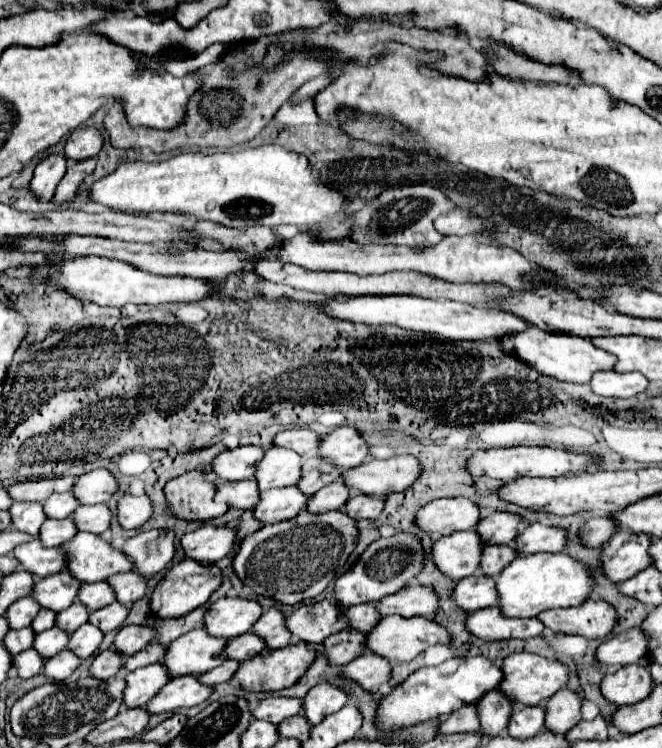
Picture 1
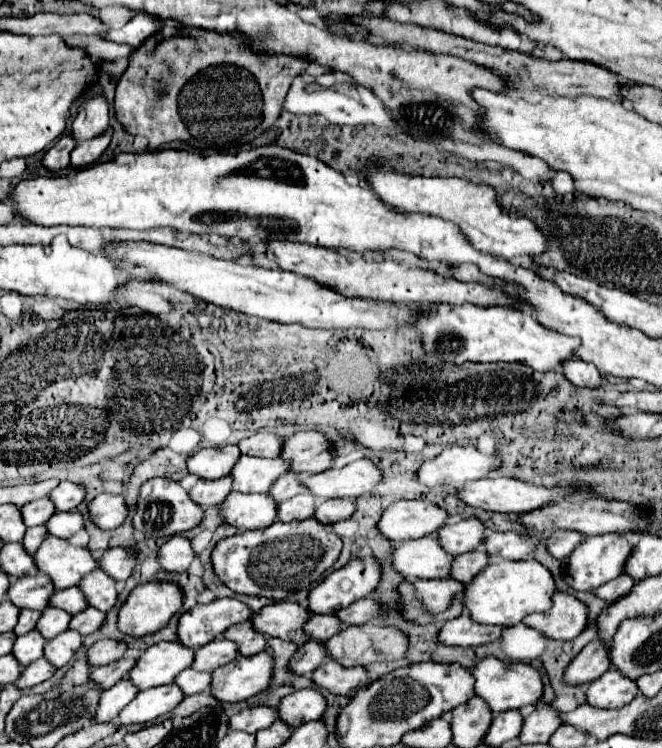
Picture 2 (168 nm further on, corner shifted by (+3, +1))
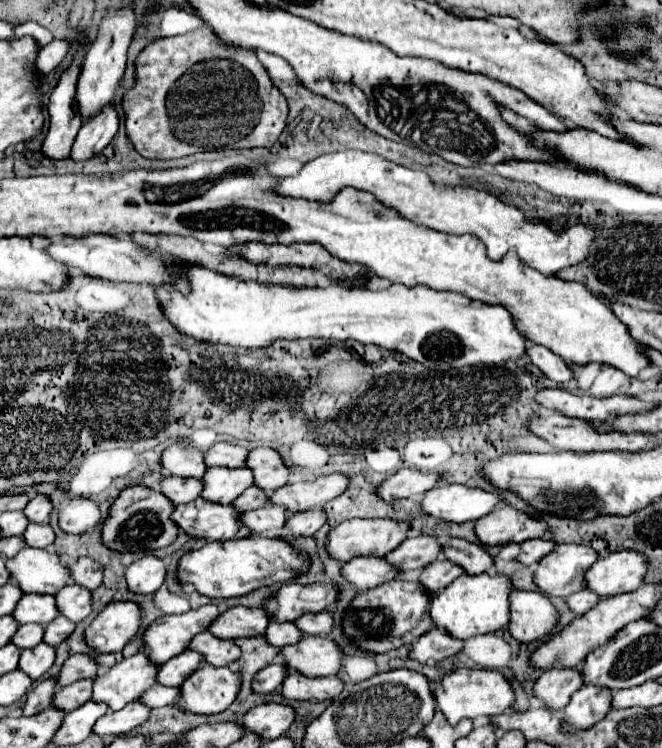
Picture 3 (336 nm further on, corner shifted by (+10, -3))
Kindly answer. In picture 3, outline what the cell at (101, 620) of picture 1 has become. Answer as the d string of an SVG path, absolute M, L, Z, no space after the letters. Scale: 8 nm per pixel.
M58 615L58 619L54 619L50 625L46 625L44 631L44 641L50 645L60 645L72 631L74 631L76 623L66 619L64 615Z

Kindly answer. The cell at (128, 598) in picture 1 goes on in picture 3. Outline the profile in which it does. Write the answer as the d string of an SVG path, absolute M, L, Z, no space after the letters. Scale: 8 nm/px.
M78 583L62 587L62 591L58 591L56 595L56 603L60 613L76 623L92 613L92 593Z

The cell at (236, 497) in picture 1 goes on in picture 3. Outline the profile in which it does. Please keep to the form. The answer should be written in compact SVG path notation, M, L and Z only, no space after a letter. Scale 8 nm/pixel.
M164 477L162 483L162 493L174 503L174 505L182 505L182 503L190 503L194 499L198 499L204 491L204 483L200 479L184 479L184 477Z

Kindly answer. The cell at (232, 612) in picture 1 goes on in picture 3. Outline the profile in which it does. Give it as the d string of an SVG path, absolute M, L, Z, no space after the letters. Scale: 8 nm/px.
M204 605L182 615L164 615L156 619L144 635L144 643L150 647L150 661L162 665L168 659L184 653L190 639L206 631L218 615L220 609L216 605Z

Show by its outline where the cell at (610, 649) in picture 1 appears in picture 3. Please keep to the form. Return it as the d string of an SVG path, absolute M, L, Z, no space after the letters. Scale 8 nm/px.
M548 669L534 685L534 695L542 699L548 709L564 709L570 695L584 685L580 669Z

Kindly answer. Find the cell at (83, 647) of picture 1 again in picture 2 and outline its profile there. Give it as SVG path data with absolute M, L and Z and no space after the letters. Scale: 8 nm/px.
M65 631L45 643L45 659L59 669L75 657L75 653L81 647L81 641L83 637L77 631Z

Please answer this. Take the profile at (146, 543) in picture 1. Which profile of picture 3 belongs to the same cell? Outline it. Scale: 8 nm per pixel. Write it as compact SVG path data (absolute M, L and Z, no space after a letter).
M80 557L78 563L70 567L70 571L72 571L74 583L84 585L84 587L88 587L90 591L94 591L94 589L98 589L98 587L102 585L104 567L102 567L98 561L90 559L90 557Z

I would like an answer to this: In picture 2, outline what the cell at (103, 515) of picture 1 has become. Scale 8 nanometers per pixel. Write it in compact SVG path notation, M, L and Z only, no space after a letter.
M57 511L51 515L49 523L45 523L47 533L59 539L67 539L79 529L83 529L83 515L77 511Z

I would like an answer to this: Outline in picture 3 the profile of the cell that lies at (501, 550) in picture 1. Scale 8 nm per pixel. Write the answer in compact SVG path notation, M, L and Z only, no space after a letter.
M446 557L436 559L434 563L426 565L426 569L420 575L420 583L428 589L428 591L442 591L446 589L456 577L460 577L464 573L464 569L452 561L448 561Z

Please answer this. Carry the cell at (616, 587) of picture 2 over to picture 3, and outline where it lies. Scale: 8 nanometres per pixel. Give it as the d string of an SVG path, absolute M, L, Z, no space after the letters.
M590 589L578 591L578 593L574 593L574 595L570 595L570 597L566 599L568 607L570 607L576 615L584 615L584 613L590 611L598 601L600 601L600 597L598 597L594 591L590 591Z

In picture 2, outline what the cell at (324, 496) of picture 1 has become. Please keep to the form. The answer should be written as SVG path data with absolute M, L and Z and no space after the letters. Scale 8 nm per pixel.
M301 493L277 505L277 519L283 523L309 519L315 513L315 505L317 505L317 499L311 493Z

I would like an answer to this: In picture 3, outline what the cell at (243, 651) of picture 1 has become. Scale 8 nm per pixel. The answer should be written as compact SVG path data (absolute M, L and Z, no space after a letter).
M184 651L182 655L160 665L158 683L168 687L180 687L180 683L186 681L186 675L192 675L202 665L204 665L204 655L200 655L198 651Z

